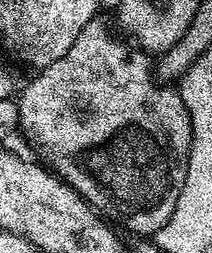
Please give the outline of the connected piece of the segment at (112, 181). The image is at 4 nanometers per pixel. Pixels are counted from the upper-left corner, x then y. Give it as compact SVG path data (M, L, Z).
M97 17L90 20L86 29L82 29L82 33L78 33L74 45L70 45L70 49L66 49L66 57L58 57L58 61L54 61L49 67L39 68L33 74L36 76L29 81L28 88L18 95L20 127L36 142L37 149L44 154L43 162L65 183L72 186L87 203L91 203L93 207L104 213L113 211L117 219L115 222L124 223L128 230L133 231L133 236L152 237L155 236L158 229L162 229L162 225L166 225L166 221L170 221L170 217L174 213L174 205L178 205L178 193L182 193L182 185L186 181L188 154L192 148L190 113L175 86L161 85L158 82L154 74L153 60L145 52L133 49L123 38L121 38L122 40L112 39L112 35L108 32L108 27L102 19Z

